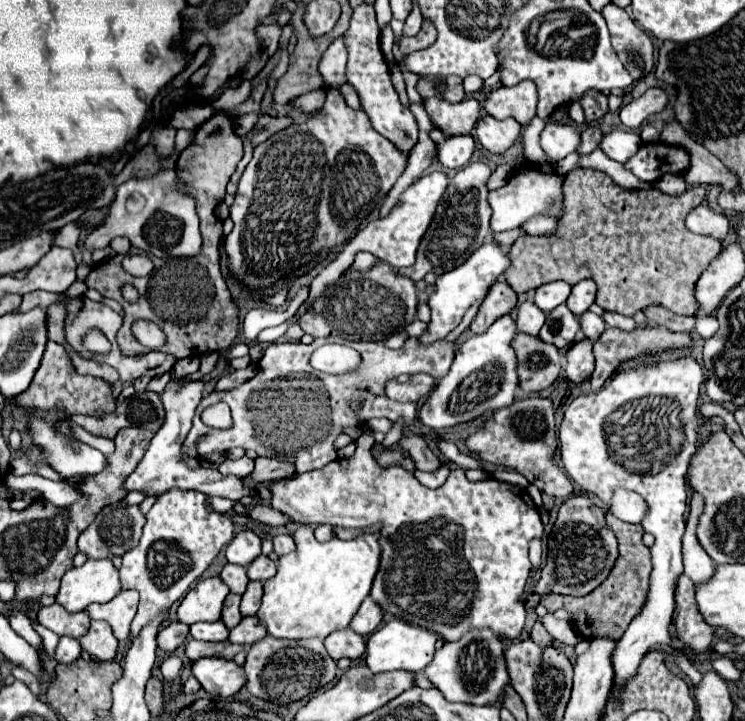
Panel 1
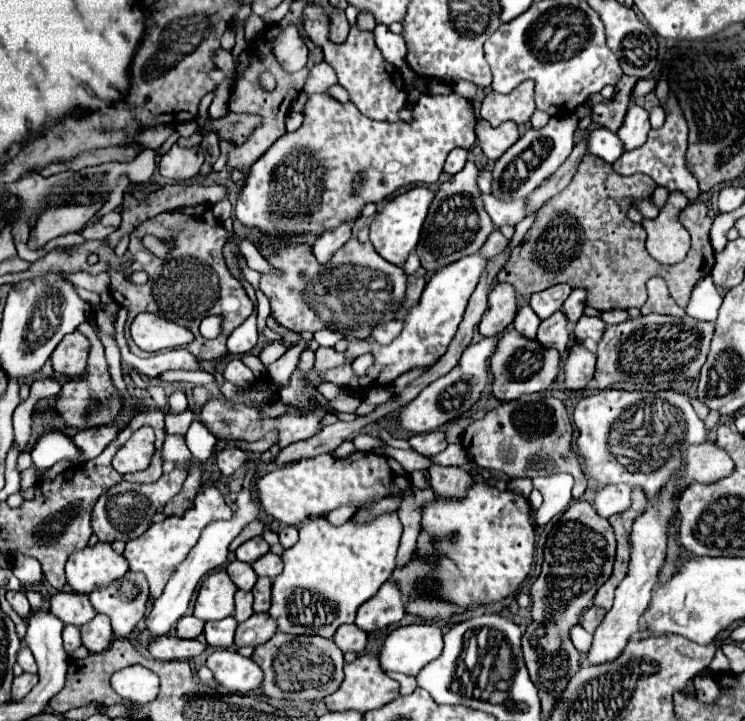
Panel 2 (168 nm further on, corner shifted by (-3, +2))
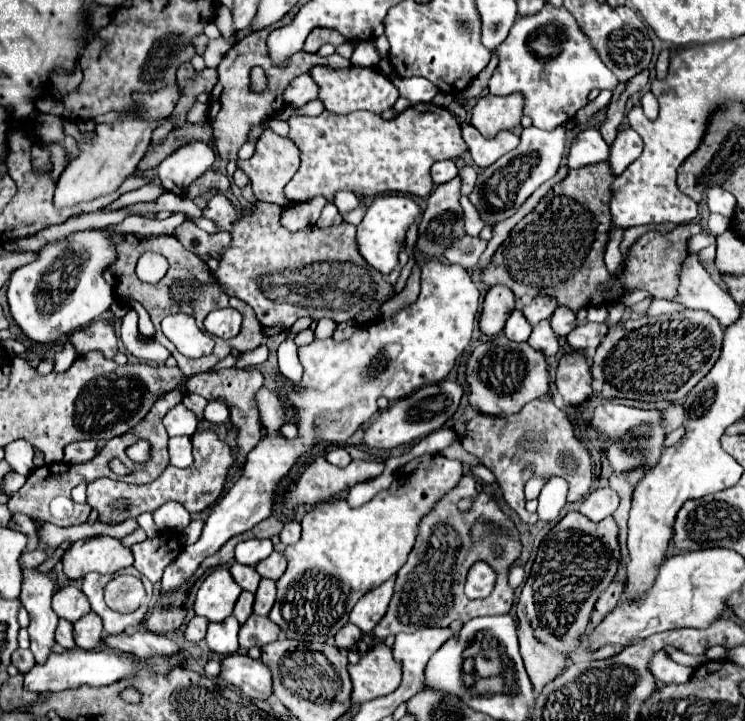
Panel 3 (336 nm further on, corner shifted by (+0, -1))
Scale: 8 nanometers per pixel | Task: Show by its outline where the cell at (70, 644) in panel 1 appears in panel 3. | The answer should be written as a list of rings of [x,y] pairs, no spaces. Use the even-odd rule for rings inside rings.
[[[59,620],[57,632],[55,632],[55,642],[59,646],[63,646],[65,650],[73,650],[75,648],[75,640],[73,640],[73,624],[67,620]]]

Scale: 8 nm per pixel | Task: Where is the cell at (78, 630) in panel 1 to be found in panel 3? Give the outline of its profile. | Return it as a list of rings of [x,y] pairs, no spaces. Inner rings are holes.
[[[65,586],[53,596],[53,612],[63,620],[77,622],[91,612],[91,606],[77,586]]]

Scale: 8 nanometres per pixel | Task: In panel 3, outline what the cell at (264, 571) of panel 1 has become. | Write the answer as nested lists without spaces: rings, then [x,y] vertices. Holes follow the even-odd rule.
[[[281,552],[269,554],[265,560],[261,560],[255,566],[255,570],[259,572],[259,576],[261,578],[269,578],[269,580],[279,580],[283,576],[285,568],[287,568],[287,560],[285,560],[285,556]]]

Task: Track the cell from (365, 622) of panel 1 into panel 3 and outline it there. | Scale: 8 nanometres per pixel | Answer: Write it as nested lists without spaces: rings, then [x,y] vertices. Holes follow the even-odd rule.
[[[389,578],[387,582],[383,582],[383,586],[379,586],[377,590],[371,590],[371,594],[363,596],[351,610],[349,622],[355,624],[361,632],[371,634],[373,628],[383,618],[383,614],[387,612],[387,606],[389,606],[391,594],[393,594],[393,586],[395,586],[395,578]]]

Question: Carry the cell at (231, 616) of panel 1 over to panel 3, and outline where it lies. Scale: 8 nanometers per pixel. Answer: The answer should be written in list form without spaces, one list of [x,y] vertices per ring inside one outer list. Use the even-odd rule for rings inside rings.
[[[241,592],[241,596],[237,598],[233,616],[235,616],[241,624],[251,616],[251,612],[253,612],[253,600],[255,600],[255,598],[253,598],[251,592]]]

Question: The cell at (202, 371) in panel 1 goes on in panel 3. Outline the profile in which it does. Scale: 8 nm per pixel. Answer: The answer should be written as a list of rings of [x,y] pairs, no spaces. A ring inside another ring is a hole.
[[[186,394],[182,399],[182,403],[195,413],[198,421],[202,422],[204,420],[203,411],[205,405],[207,404],[206,399],[204,399],[202,396],[199,396],[198,394]]]

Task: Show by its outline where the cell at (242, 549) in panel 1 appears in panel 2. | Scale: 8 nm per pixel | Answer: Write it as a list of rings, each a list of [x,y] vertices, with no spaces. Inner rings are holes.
[[[254,537],[246,543],[242,543],[238,549],[236,549],[236,557],[240,561],[246,561],[246,563],[254,563],[258,557],[266,555],[270,551],[270,545],[262,539],[262,537]]]

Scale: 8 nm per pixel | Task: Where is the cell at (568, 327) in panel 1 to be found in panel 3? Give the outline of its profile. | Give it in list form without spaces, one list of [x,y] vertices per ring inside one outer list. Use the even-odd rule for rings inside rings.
[[[543,320],[533,328],[529,344],[535,350],[541,350],[545,356],[555,356],[559,352],[559,340],[557,340],[557,334],[551,330],[549,320]]]

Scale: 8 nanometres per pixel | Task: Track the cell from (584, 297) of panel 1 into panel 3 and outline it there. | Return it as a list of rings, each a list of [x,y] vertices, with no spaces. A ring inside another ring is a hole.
[[[559,306],[555,310],[555,314],[551,316],[551,326],[553,326],[557,336],[567,336],[577,326],[577,316],[575,316],[575,312],[571,308]]]

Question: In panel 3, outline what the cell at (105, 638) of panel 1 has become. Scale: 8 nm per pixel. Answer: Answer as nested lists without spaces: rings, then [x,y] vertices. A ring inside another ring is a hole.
[[[89,612],[73,624],[75,644],[83,650],[97,650],[103,642],[103,622],[95,612]]]

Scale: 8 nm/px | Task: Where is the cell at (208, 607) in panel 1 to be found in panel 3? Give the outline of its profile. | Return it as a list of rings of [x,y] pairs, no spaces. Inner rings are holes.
[[[221,566],[213,570],[197,590],[195,614],[207,618],[209,622],[223,622],[233,612],[233,604],[237,602],[241,588],[229,574],[229,568]]]

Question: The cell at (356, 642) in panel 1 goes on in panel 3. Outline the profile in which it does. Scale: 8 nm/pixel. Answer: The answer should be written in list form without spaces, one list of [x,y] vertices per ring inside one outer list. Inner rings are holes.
[[[353,624],[343,626],[343,630],[339,630],[339,634],[335,634],[335,646],[341,650],[353,648],[359,640],[361,640],[361,630]]]

